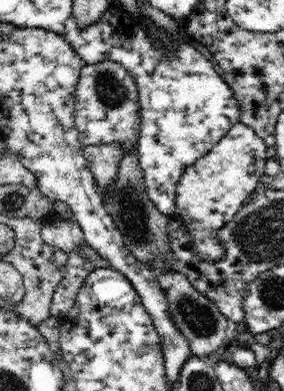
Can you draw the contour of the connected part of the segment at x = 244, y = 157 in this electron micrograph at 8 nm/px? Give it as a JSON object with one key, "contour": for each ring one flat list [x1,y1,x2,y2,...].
{"contour":[[240,122,232,125,228,134,208,155,200,157,194,165,190,165,182,173,176,185,176,210,172,216,180,217,184,221,184,228,188,228,188,236,192,236,192,248,200,258,215,262,224,255,224,246,215,237,215,231,236,217,236,213,244,206,248,196,251,196,251,193,256,189,260,178,265,174,266,150,267,146,264,144,264,140,258,137,251,127]]}

